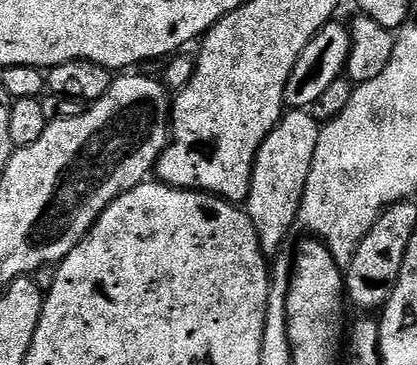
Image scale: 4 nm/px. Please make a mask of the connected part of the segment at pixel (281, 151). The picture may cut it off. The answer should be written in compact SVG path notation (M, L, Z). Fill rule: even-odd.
M307 110L285 112L277 127L266 137L254 161L253 183L246 200L246 210L260 239L262 253L270 259L274 258L292 225L298 221L308 171L311 170L321 129L319 122L316 123L311 115Z

